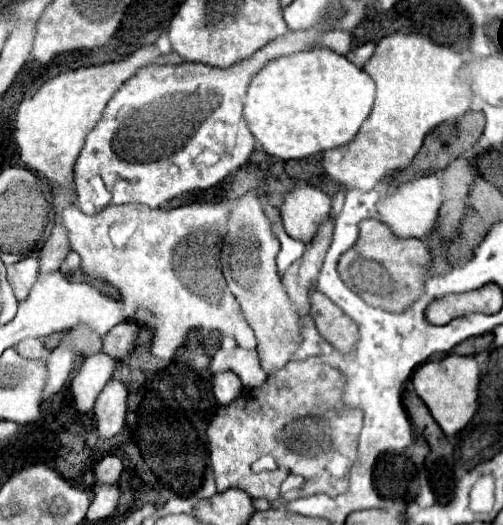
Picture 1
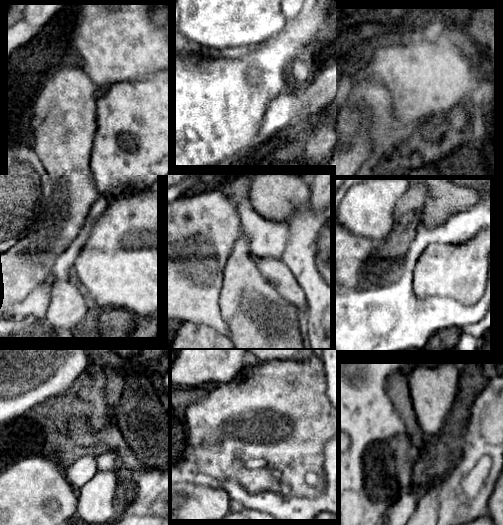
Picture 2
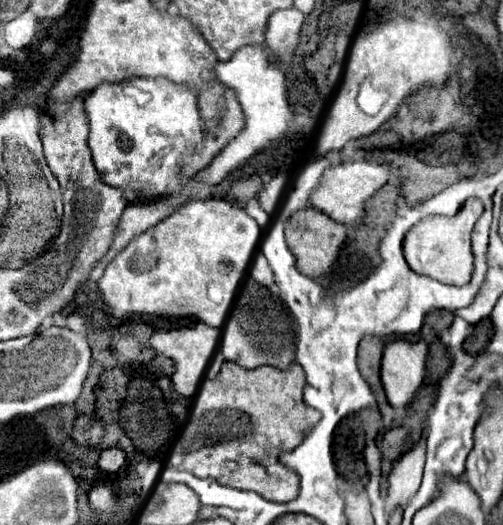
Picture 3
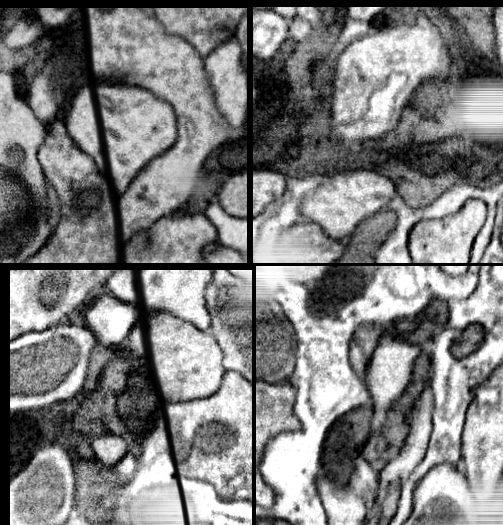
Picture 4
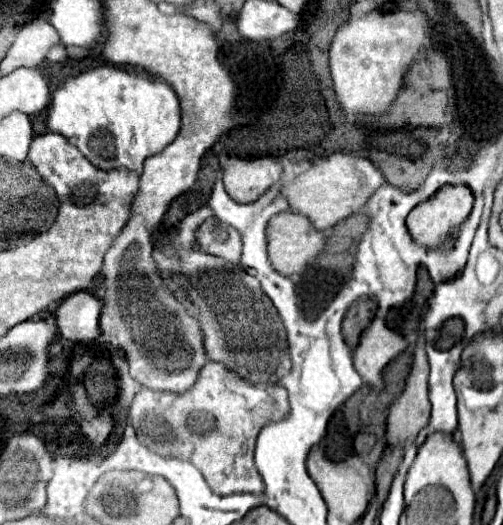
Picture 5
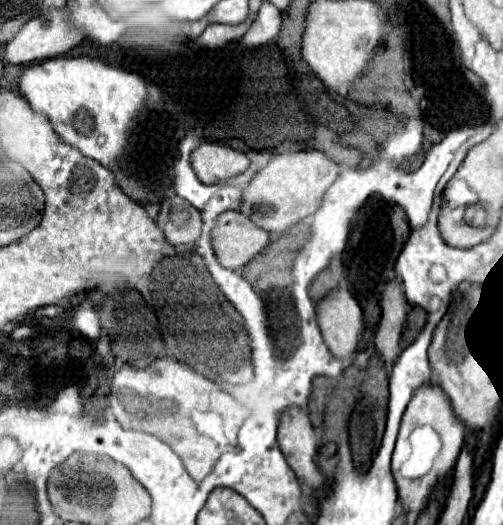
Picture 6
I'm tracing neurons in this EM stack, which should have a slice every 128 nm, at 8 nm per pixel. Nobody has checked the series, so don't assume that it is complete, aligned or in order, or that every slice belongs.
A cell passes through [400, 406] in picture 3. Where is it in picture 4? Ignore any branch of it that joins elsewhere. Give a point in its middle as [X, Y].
[389, 372]

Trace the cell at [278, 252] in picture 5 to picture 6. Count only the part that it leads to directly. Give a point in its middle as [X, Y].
[236, 241]

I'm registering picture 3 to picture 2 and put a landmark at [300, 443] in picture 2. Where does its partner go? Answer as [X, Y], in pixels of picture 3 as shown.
[285, 446]

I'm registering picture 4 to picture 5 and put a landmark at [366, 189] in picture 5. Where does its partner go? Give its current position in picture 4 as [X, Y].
[362, 196]

